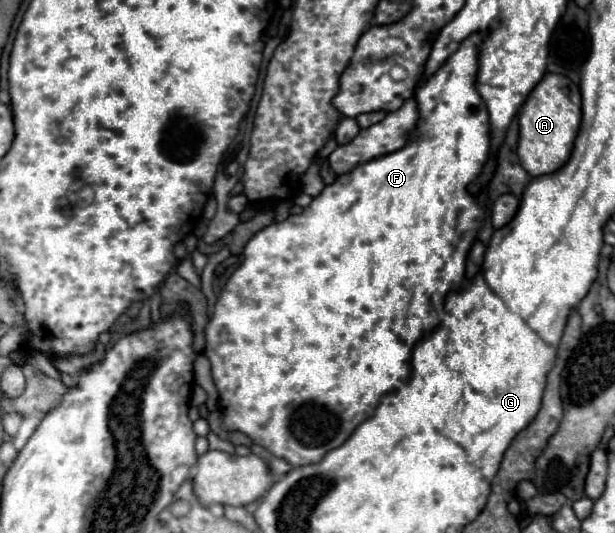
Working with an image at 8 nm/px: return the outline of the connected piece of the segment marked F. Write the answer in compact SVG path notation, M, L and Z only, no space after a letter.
M483 34L469 36L459 50L441 66L441 70L429 76L417 90L415 100L419 104L419 124L415 132L409 136L409 142L387 156L375 158L367 164L357 166L353 172L343 174L335 180L335 184L327 186L301 214L289 216L285 222L273 222L267 228L259 230L245 244L245 260L233 272L223 292L217 298L213 316L205 326L205 350L203 354L211 362L211 374L215 380L217 374L217 392L219 392L219 410L223 418L223 428L227 432L239 430L247 434L255 444L267 448L273 456L287 460L291 466L307 466L317 464L331 448L337 448L351 436L351 432L367 420L379 406L397 404L405 396L405 384L411 374L411 352L413 346L421 340L427 330L433 330L439 324L437 310L443 308L445 294L463 284L465 278L465 256L483 224L483 196L473 198L467 194L467 184L471 184L483 164L489 160L489 116L487 108L475 90L475 74L477 74L477 58L479 44Z

